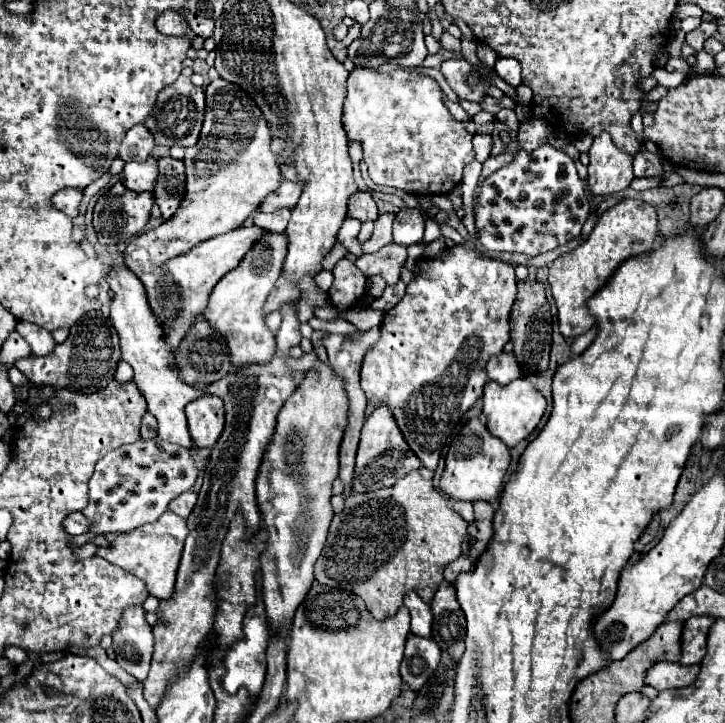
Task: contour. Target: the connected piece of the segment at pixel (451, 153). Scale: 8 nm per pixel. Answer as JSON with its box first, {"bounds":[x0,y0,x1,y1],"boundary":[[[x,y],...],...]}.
{"bounds":[344,68,474,196],"boundary":[[[354,68],[346,82],[346,102],[344,102],[344,130],[348,142],[360,142],[364,152],[364,162],[374,184],[400,188],[416,196],[450,194],[462,180],[462,168],[474,160],[472,134],[458,122],[442,102],[442,90],[436,80],[408,72],[392,70],[378,72],[372,68]]]}

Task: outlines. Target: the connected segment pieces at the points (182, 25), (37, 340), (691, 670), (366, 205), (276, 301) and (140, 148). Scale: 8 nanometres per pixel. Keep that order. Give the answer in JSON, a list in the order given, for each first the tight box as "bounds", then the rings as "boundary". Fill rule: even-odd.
[{"bounds":[156,10,186,36],"boundary":[[[166,10],[156,18],[156,28],[164,36],[184,36],[186,34],[186,22],[176,12]]]},{"bounds":[16,322,56,356],"boundary":[[[18,322],[16,332],[30,344],[30,348],[34,350],[36,356],[46,356],[56,348],[52,334],[40,326],[34,326],[30,322]]]},{"bounds":[646,662,700,690],"boundary":[[[658,662],[646,672],[646,684],[656,690],[668,690],[668,688],[686,688],[690,686],[700,672],[700,666],[682,666],[682,664],[670,664],[670,662]]]},{"bounds":[348,192,379,220],"boundary":[[[356,192],[348,202],[348,218],[377,220],[379,217],[376,202],[368,192]]]},{"bounds":[264,274,300,314],"boundary":[[[280,274],[274,290],[270,292],[270,296],[264,304],[264,312],[270,314],[270,312],[278,310],[278,306],[282,306],[282,302],[290,302],[290,298],[300,298],[300,290],[298,290],[298,286],[294,286],[294,282],[286,282],[286,276]]]},{"bounds":[118,124,154,162],"boundary":[[[136,124],[132,126],[122,144],[120,144],[120,150],[118,150],[118,156],[124,160],[124,162],[144,162],[150,152],[154,148],[154,138],[152,134],[148,132],[148,128],[144,124]]]}]

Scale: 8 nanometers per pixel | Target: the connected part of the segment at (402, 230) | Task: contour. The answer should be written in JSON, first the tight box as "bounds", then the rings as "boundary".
{"bounds":[394,208,426,246],"boundary":[[[404,208],[394,218],[394,242],[402,246],[418,244],[424,236],[426,218],[418,208]]]}

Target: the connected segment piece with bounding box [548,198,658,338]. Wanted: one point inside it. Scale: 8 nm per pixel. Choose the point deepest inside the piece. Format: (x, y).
(629, 229)

